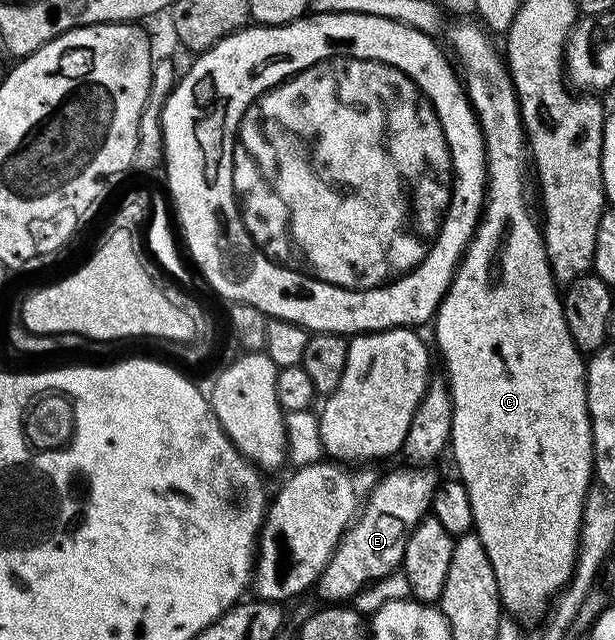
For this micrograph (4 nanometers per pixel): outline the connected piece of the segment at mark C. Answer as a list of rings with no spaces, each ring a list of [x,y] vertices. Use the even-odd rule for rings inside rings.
[[[463,20],[451,34],[451,46],[459,53],[458,65],[467,69],[465,74],[465,89],[475,116],[479,119],[479,127],[483,133],[483,147],[487,150],[487,192],[485,205],[475,228],[471,243],[455,269],[455,278],[447,295],[441,300],[439,309],[433,319],[435,326],[435,342],[439,345],[439,354],[443,357],[443,366],[448,386],[451,387],[451,403],[453,404],[453,428],[451,429],[450,453],[455,453],[455,462],[459,465],[458,481],[465,484],[465,492],[469,492],[469,504],[473,508],[473,530],[479,535],[481,544],[485,544],[485,553],[489,556],[489,564],[493,564],[493,576],[497,576],[499,601],[504,611],[516,619],[539,618],[548,613],[553,599],[570,583],[571,573],[575,571],[575,559],[579,557],[579,529],[583,523],[583,505],[587,499],[587,491],[592,489],[595,472],[595,449],[593,448],[593,432],[591,417],[587,407],[587,362],[584,355],[573,344],[573,336],[569,336],[569,328],[565,324],[563,299],[560,287],[555,285],[555,278],[549,268],[547,253],[543,247],[543,231],[537,221],[537,214],[531,211],[527,203],[527,170],[529,174],[529,150],[523,132],[523,121],[519,115],[519,98],[511,83],[511,73],[507,70],[504,55],[495,51],[491,43],[492,35],[482,25],[474,26],[471,20]]]

